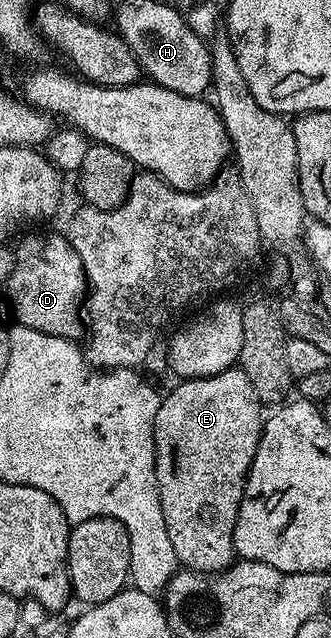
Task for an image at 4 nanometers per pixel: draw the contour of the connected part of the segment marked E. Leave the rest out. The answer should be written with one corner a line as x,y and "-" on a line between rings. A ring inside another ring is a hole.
240,367
220,371
208,378
179,380
177,384
167,397
165,394
159,400
154,420
154,470
160,507
164,511
164,527
168,527
168,539
172,539
172,551
176,551
179,566
198,573
221,573
236,560
234,524
246,476
262,438
264,406

